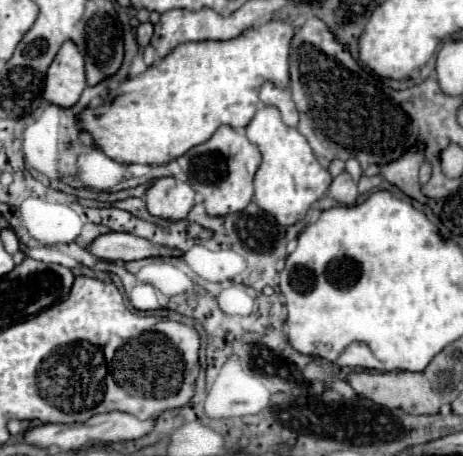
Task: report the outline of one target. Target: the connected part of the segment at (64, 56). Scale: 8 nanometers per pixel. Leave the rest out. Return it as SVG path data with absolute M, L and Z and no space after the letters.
M65 41L47 71L43 97L53 105L73 107L85 87L85 59L73 41Z

